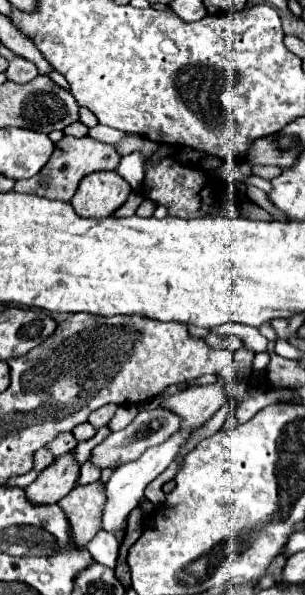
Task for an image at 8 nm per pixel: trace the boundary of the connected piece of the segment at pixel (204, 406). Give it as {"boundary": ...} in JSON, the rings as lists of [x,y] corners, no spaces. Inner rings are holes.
{"boundary":[[[217,381],[211,385],[189,387],[187,391],[163,399],[161,407],[167,407],[183,417],[181,429],[199,427],[207,423],[227,401],[227,383]]]}

